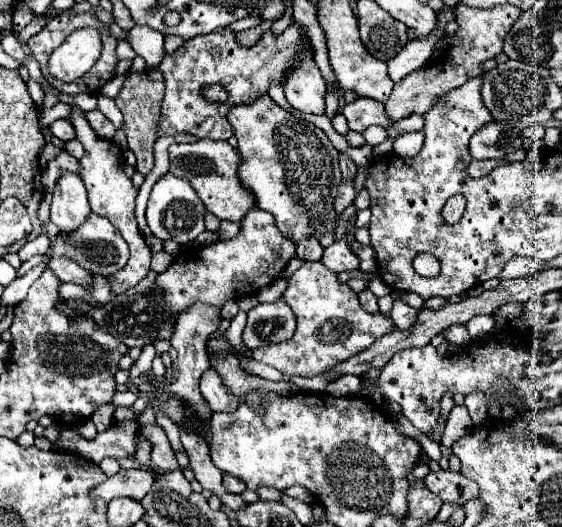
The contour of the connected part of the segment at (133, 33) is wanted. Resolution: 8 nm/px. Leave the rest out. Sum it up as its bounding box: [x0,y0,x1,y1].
[110,24,166,68]

